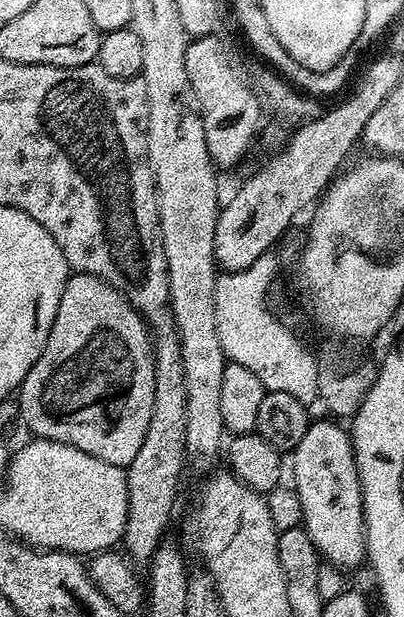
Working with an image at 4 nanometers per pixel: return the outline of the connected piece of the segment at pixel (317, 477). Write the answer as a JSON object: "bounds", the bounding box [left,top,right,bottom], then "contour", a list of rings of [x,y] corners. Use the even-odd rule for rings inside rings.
{"bounds":[292,419,366,570],"contour":[[[315,419],[294,447],[292,487],[303,507],[301,527],[312,538],[319,557],[339,570],[363,567],[366,560],[366,523],[362,509],[362,487],[354,461],[350,433],[333,419]]]}

